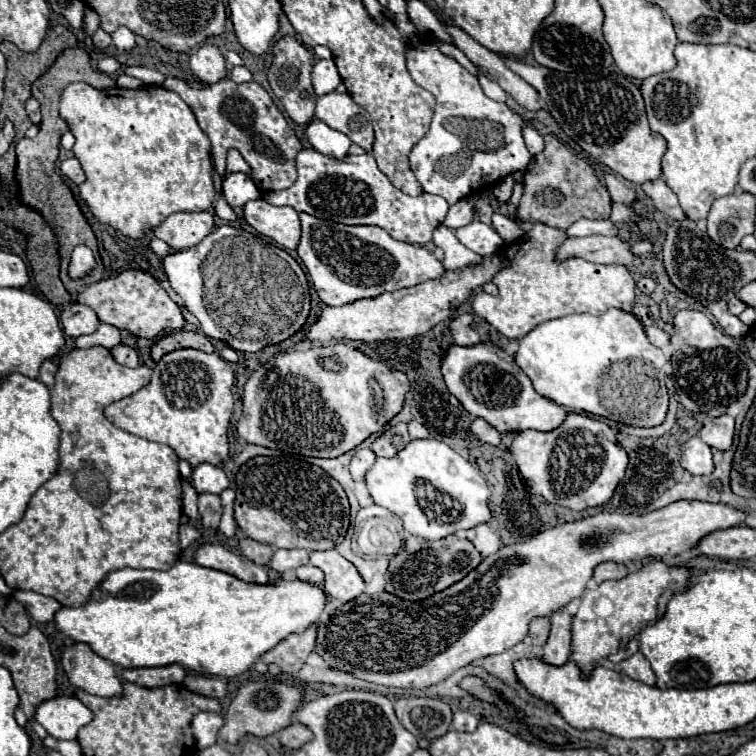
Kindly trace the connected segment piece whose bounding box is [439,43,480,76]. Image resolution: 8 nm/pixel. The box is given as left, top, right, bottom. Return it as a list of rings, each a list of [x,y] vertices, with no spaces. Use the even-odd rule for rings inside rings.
[[[441,43],[439,46],[440,51],[452,58],[454,58],[457,62],[460,63],[461,66],[463,66],[466,70],[468,70],[473,75],[478,76],[478,73],[480,73],[478,67],[474,65],[467,57],[460,51],[456,46],[453,44],[448,43]]]

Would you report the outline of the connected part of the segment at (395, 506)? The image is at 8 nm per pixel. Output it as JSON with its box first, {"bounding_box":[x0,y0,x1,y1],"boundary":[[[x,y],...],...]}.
{"bounding_box":[366,439,492,539],"boundary":[[[436,439],[410,441],[396,457],[376,459],[366,485],[376,505],[396,513],[404,529],[422,539],[442,539],[492,519],[486,479],[452,447]]]}

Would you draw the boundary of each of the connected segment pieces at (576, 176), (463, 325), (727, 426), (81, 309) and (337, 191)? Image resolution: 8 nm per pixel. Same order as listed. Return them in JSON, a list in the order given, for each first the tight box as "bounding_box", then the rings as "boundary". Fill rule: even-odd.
[{"bounding_box":[516,137,610,231],"boundary":[[[544,137],[544,151],[532,157],[524,175],[524,195],[516,207],[516,217],[526,223],[544,223],[566,231],[580,217],[588,219],[608,219],[610,215],[610,195],[606,187],[598,181],[594,169],[580,157],[572,155],[556,137]],[[572,211],[572,223],[570,223]]]},{"bounding_box":[450,313,480,347],"boundary":[[[468,313],[456,317],[452,321],[450,329],[452,329],[452,339],[458,347],[472,347],[472,345],[480,343],[480,335],[472,329],[472,315],[468,315]]]},{"bounding_box":[700,415,734,451],"boundary":[[[728,415],[716,417],[710,423],[706,423],[700,431],[700,439],[718,451],[728,451],[732,447],[734,439],[734,419]]]},{"bounding_box":[62,303,100,337],"boundary":[[[72,303],[68,309],[64,309],[62,317],[62,327],[68,337],[80,337],[80,335],[90,335],[98,329],[100,319],[98,315],[88,307],[80,303]]]},{"bounding_box":[264,149,448,245],"boundary":[[[302,149],[296,157],[296,163],[296,183],[288,189],[268,193],[264,199],[270,205],[290,205],[296,211],[306,211],[318,219],[344,225],[376,225],[386,229],[390,237],[416,245],[426,245],[432,241],[432,231],[444,221],[448,211],[448,203],[438,195],[410,197],[396,189],[378,169],[372,155],[348,155],[344,159],[332,159],[316,149]]]}]

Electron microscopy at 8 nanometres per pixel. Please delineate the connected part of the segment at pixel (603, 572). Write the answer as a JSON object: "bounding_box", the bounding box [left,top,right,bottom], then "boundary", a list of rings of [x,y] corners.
{"bounding_box":[594,563,628,583],"boundary":[[[600,563],[594,571],[594,581],[596,583],[602,583],[602,581],[608,581],[608,579],[622,579],[628,575],[628,569],[626,565],[620,565],[620,563]]]}

